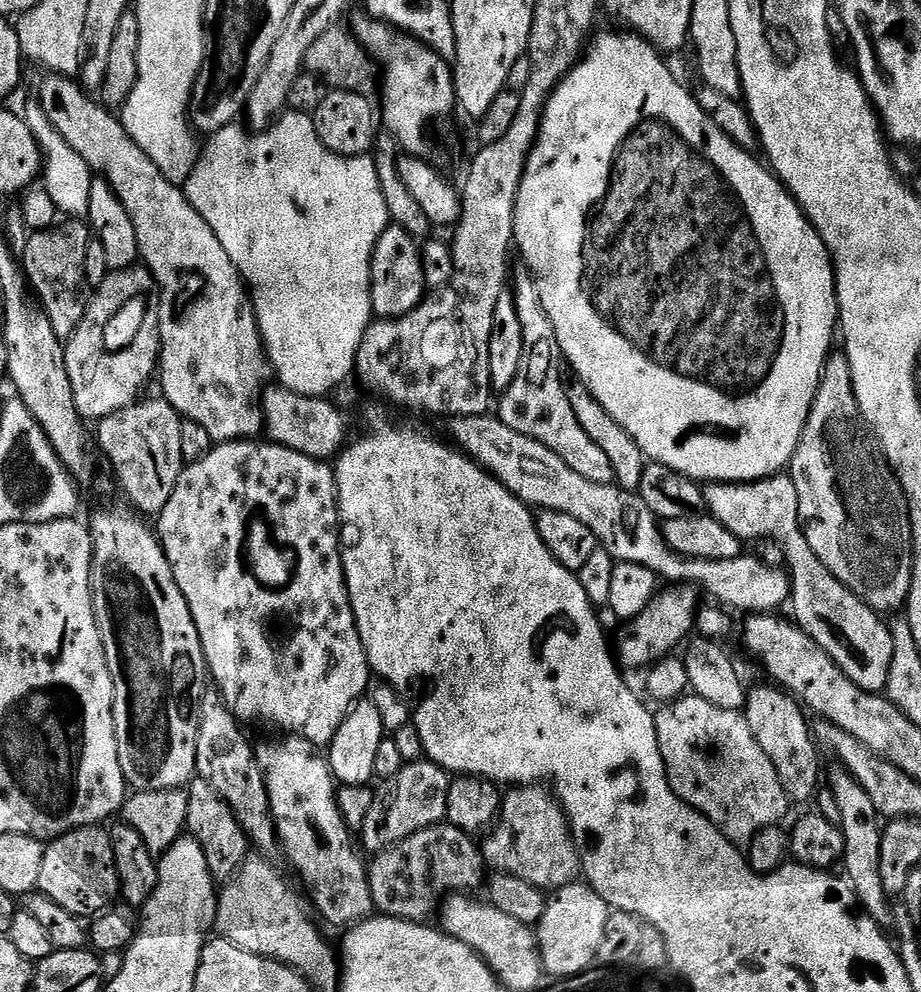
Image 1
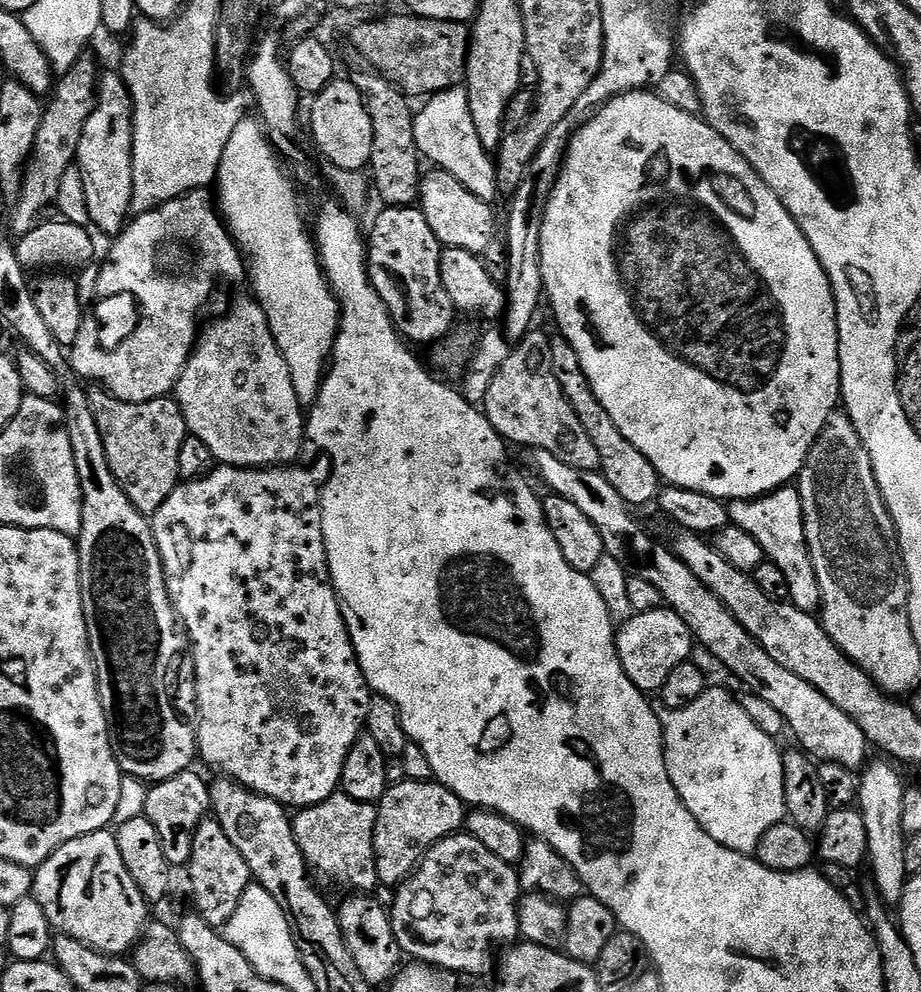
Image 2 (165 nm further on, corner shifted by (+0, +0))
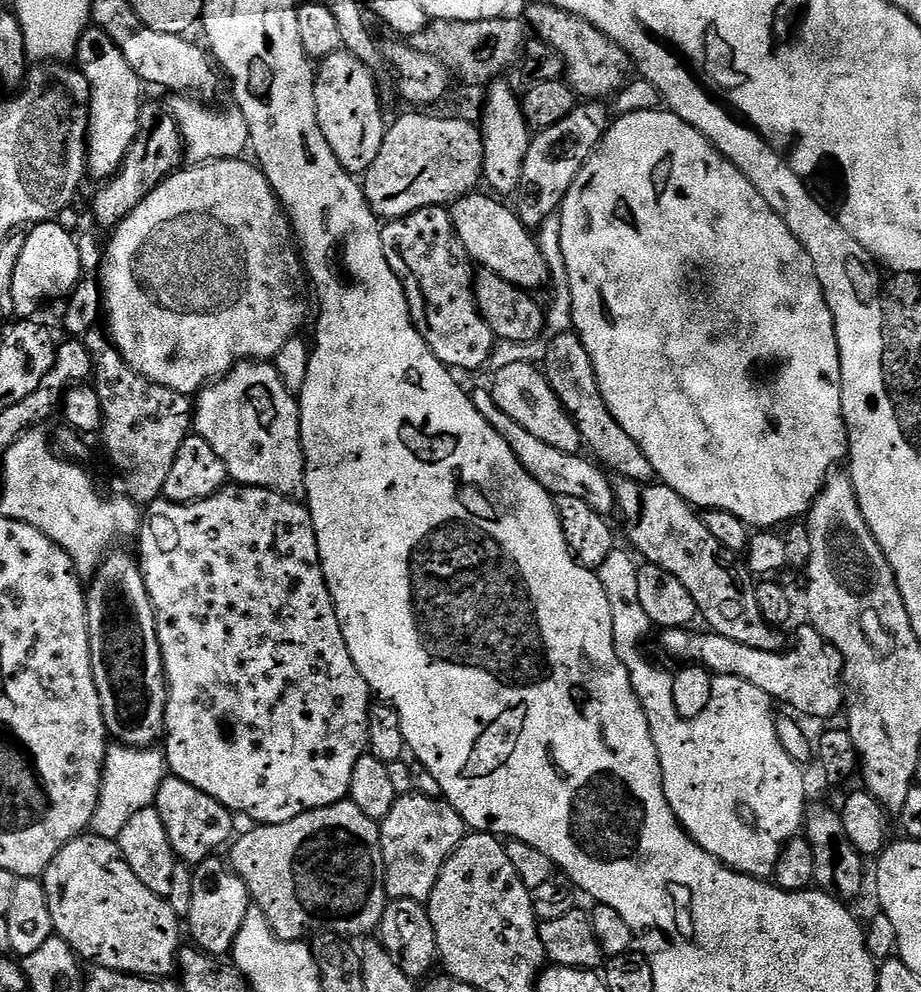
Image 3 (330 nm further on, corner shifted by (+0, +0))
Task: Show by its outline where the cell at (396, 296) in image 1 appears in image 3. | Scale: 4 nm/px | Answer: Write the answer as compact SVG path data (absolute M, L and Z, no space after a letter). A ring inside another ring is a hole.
M444 206L414 210L414 214L387 221L380 233L386 262L390 262L390 270L394 270L398 282L402 282L412 321L418 334L422 334L426 346L430 346L433 354L450 370L461 368L464 372L472 372L482 367L491 358L492 347L497 347L498 341L476 305L474 261L468 257L467 250L454 230L451 211Z

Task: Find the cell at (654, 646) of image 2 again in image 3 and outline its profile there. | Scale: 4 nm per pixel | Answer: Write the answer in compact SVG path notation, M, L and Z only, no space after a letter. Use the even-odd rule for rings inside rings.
M805 624L797 630L796 649L788 648L783 652L756 650L711 630L705 632L706 634L692 631L688 628L668 628L661 633L662 646L672 659L701 663L713 675L752 681L754 686L775 701L792 706L792 710L799 715L830 718L839 710L841 713L846 700L843 683L844 659L841 652L811 624Z

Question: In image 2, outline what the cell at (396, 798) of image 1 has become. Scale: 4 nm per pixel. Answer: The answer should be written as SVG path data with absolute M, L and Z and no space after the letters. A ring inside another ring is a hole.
M435 779L403 780L389 786L376 804L378 822L374 826L374 854L378 881L389 890L404 883L426 853L442 838L457 835L466 824L466 805Z

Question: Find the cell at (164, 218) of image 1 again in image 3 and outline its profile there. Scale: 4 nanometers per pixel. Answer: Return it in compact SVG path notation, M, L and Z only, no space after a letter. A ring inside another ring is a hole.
M241 362L231 368L223 378L209 384L207 388L201 388L194 400L194 432L195 435L206 438L206 442L210 442L214 454L218 454L218 458L222 458L229 477L237 485L245 488L269 488L278 494L293 498L304 496L304 451L300 445L300 405L297 397L286 386L286 382L282 382L282 374L277 370L275 363Z

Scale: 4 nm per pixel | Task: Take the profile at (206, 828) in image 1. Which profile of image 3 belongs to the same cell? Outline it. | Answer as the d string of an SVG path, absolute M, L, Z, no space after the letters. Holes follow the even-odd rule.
M213 858L195 865L186 932L192 935L191 943L201 952L217 958L227 957L234 946L234 938L238 938L238 930L242 930L242 922L246 922L249 907L250 897L242 878L225 861L223 864L220 858Z

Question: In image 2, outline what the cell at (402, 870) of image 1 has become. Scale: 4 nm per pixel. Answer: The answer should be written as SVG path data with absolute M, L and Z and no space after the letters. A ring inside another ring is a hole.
M457 834L439 840L421 860L420 867L395 889L394 895L390 903L392 934L401 953L445 973L484 976L491 968L493 971L496 948L503 949L521 939L518 924L522 895L520 873L513 865L502 862L502 858L490 854L490 850L473 836Z

